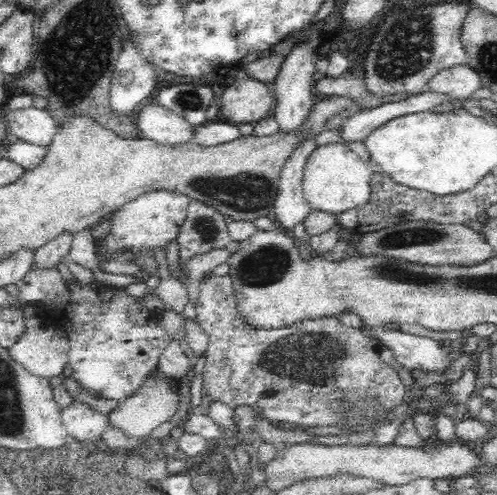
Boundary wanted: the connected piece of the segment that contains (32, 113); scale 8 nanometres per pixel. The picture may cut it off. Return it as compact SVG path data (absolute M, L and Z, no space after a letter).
M4 106L3 119L7 130L18 141L48 147L56 132L57 122L47 109L29 108L9 110Z

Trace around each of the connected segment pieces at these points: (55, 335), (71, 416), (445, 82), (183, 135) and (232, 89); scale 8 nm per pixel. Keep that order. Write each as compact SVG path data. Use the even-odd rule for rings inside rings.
M31 305L24 306L24 332L18 339L16 344L8 347L8 352L11 357L22 364L24 368L28 369L34 376L43 376L44 378L52 378L52 376L62 376L64 366L69 362L69 340L65 331L54 324L49 324L42 328L40 321L44 312L39 307Z
M73 401L61 409L61 419L67 435L75 440L98 440L108 425L109 415Z
M467 64L441 70L425 85L426 91L434 91L459 101L469 98L479 88L478 73Z
M153 99L143 102L136 113L135 124L141 139L154 140L160 145L191 142L195 127Z
M239 66L233 67L228 75L236 75L236 80L223 90L217 102L229 123L255 124L272 115L276 99L271 84L246 75Z

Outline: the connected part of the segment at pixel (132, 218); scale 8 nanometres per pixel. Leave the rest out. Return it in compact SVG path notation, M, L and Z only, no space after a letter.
M153 189L122 205L105 219L109 226L108 232L100 238L96 258L98 264L106 264L106 261L114 260L118 254L125 254L126 251L132 258L139 258L140 255L154 255L154 250L158 248L166 248L170 240L178 238L190 201L191 198L184 193Z

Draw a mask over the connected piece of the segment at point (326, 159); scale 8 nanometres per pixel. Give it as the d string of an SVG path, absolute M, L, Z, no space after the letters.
M326 144L316 147L308 156L303 169L303 195L312 210L334 214L351 210L365 204L370 196L370 180L373 169L378 167L372 162L362 162L346 144Z

